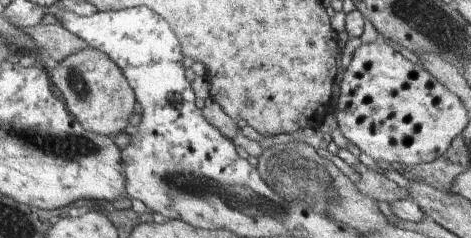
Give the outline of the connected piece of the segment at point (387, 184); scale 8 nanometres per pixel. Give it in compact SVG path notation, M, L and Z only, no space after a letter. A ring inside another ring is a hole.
M361 162L351 167L360 175L360 179L355 182L355 185L363 195L373 198L376 202L386 201L389 204L397 200L409 199L407 188L402 188L396 182L392 182L384 173L370 170Z

